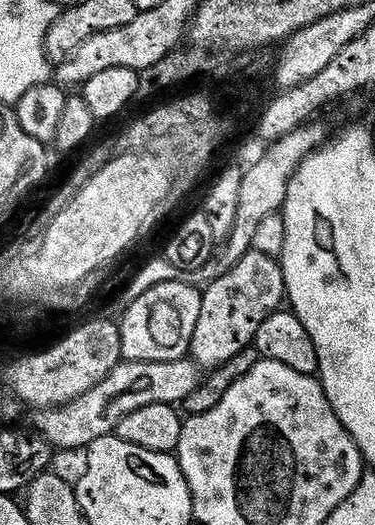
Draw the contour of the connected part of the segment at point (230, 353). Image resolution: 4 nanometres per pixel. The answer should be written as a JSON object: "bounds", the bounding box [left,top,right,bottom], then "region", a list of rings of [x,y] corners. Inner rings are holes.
{"bounds":[190,253,285,368],"region":[[[247,253],[231,271],[206,283],[207,290],[202,291],[201,316],[197,320],[197,332],[193,332],[191,341],[190,357],[192,359],[196,358],[201,365],[210,365],[211,368],[225,365],[227,361],[233,359],[233,356],[237,356],[239,352],[254,343],[258,330],[266,318],[280,309],[279,301],[284,301],[285,298],[283,275],[278,269],[267,270],[266,262],[267,258],[263,254]]]}

